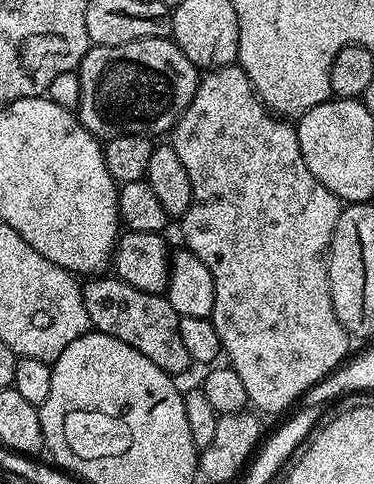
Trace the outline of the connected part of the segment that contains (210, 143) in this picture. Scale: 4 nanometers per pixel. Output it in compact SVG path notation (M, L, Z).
M238 63L225 65L222 69L212 69L206 75L200 76L199 86L189 107L185 107L178 123L169 134L169 143L173 147L173 151L177 151L177 159L181 159L185 171L189 171L189 183L191 184L189 211L181 219L181 225L183 225L182 244L190 253L197 255L197 259L201 259L201 263L205 263L205 267L209 267L209 275L213 275L215 302L210 319L213 327L217 327L217 335L223 344L225 357L231 360L228 361L229 368L237 371L242 385L245 386L248 402L252 406L256 405L254 408L260 414L283 412L286 414L288 412L286 409L294 401L298 402L303 394L343 365L349 357L349 352L347 353L349 334L333 311L333 299L329 295L329 275L327 274L327 252L333 239L333 227L337 227L341 202L339 198L332 195L329 187L325 187L316 179L313 171L309 171L309 167L301 155L301 143L296 126L290 120L280 119L264 105L261 98L255 94L255 88L249 75L245 75L245 71Z

